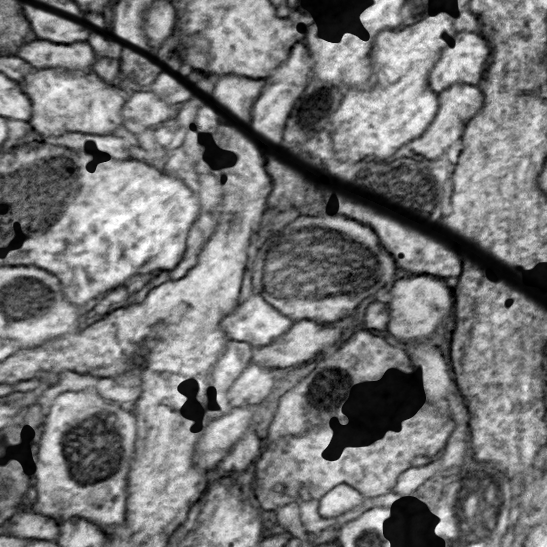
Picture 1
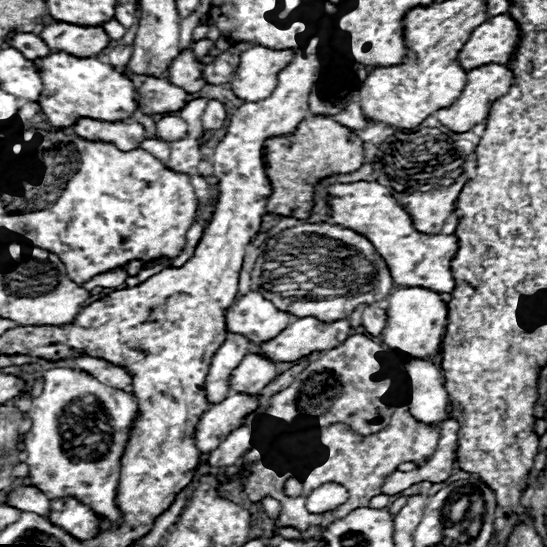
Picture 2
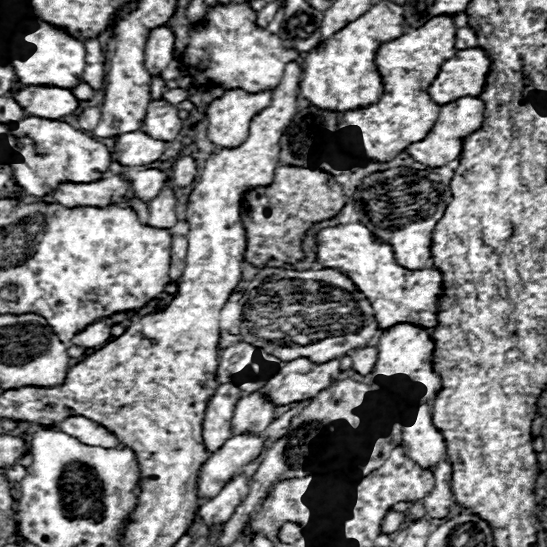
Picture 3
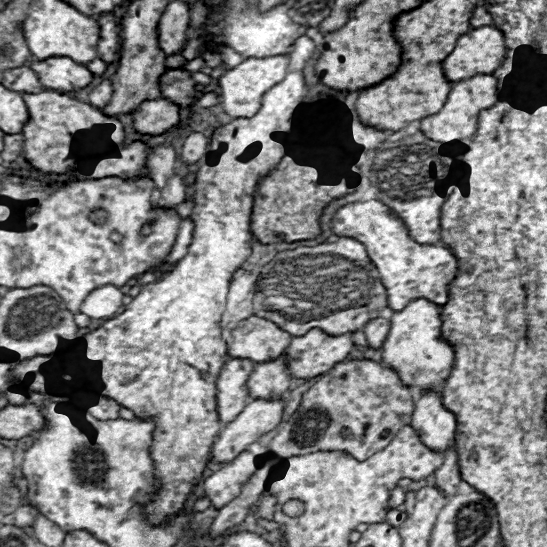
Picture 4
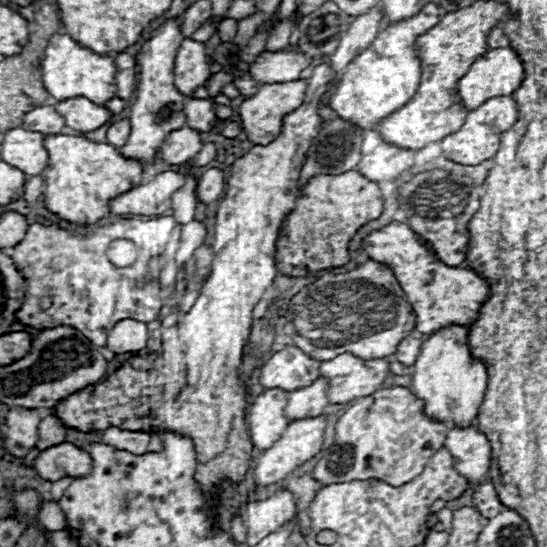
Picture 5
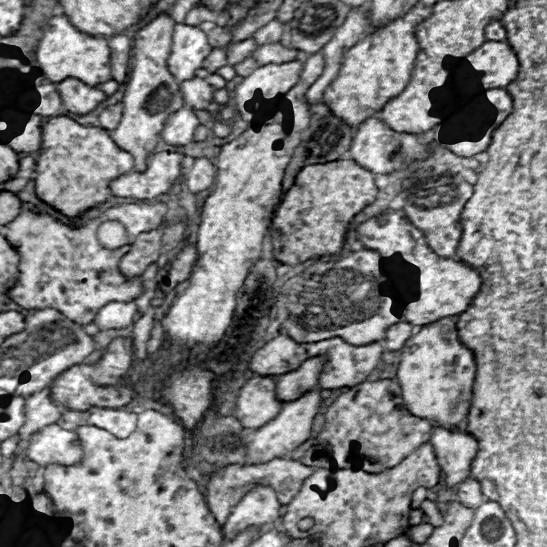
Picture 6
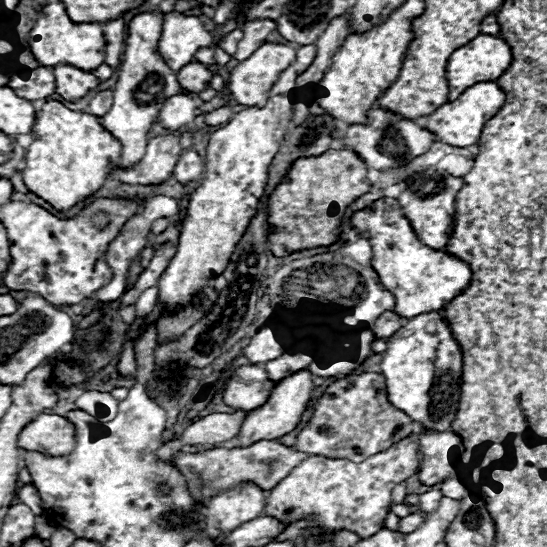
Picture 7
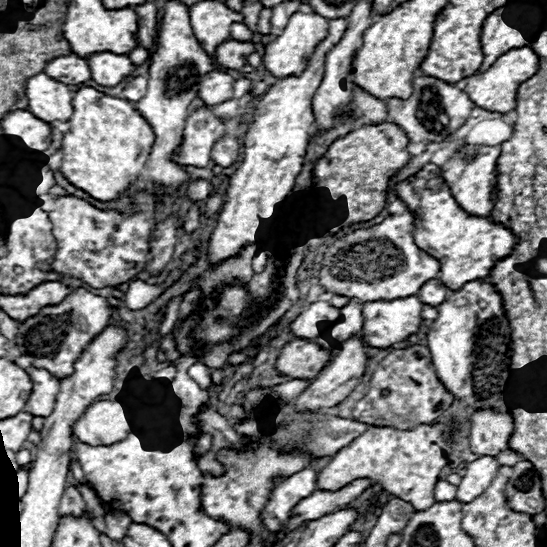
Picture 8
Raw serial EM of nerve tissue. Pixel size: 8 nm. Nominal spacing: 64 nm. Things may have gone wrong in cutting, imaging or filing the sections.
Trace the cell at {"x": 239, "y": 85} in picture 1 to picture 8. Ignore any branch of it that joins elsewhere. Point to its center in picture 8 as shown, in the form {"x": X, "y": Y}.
{"x": 287, "y": 56}

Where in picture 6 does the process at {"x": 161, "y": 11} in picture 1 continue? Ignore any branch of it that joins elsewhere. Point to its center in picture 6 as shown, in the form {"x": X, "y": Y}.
{"x": 190, "y": 47}

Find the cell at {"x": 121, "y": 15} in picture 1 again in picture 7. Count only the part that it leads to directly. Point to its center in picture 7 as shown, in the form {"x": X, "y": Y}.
{"x": 145, "y": 81}

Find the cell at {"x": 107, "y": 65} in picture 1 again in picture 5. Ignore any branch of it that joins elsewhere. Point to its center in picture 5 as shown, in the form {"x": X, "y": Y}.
{"x": 118, "y": 136}

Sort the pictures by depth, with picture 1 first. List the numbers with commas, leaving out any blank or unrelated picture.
1, 2, 3, 4, 5, 6, 7, 8

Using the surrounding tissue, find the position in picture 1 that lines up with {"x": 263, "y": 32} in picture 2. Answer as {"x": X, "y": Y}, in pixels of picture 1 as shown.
{"x": 237, "y": 62}

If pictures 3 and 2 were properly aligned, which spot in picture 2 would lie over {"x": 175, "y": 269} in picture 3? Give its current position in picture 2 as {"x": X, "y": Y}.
{"x": 194, "y": 217}

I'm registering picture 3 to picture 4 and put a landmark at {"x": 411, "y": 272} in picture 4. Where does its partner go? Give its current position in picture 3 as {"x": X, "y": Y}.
{"x": 401, "y": 298}

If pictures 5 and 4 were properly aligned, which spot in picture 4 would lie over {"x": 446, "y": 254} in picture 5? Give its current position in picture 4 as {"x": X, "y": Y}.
{"x": 422, "y": 233}

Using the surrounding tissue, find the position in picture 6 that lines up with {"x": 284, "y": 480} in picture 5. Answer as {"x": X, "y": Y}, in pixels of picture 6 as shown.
{"x": 267, "y": 465}

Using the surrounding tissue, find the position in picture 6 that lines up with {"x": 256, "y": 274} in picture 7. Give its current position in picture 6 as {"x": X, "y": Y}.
{"x": 269, "y": 287}

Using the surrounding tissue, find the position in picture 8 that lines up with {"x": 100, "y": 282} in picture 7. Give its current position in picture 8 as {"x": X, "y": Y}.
{"x": 142, "y": 264}

